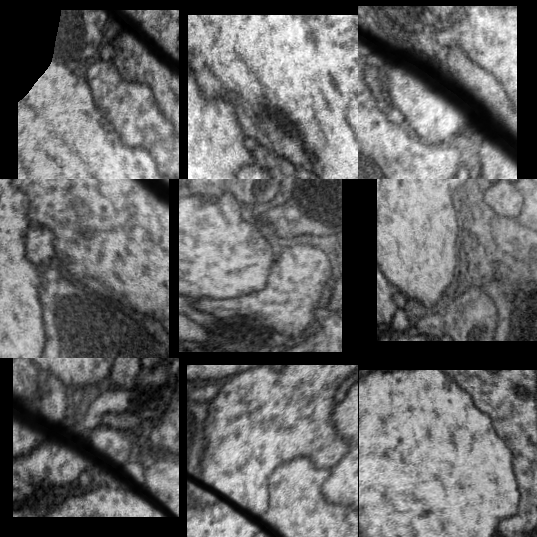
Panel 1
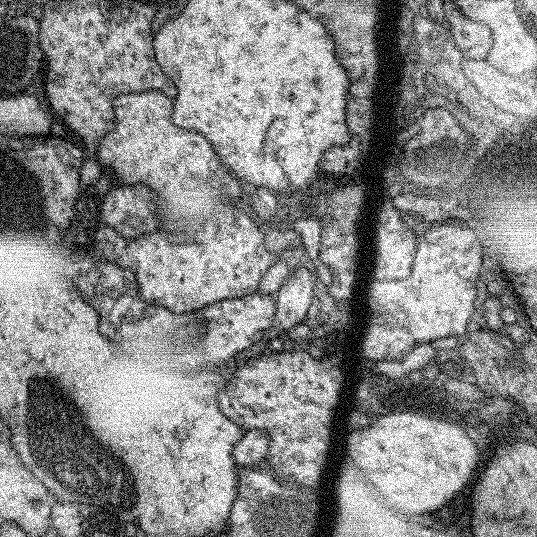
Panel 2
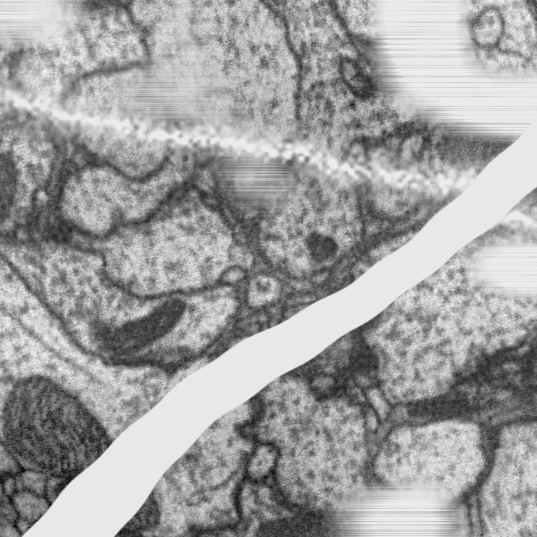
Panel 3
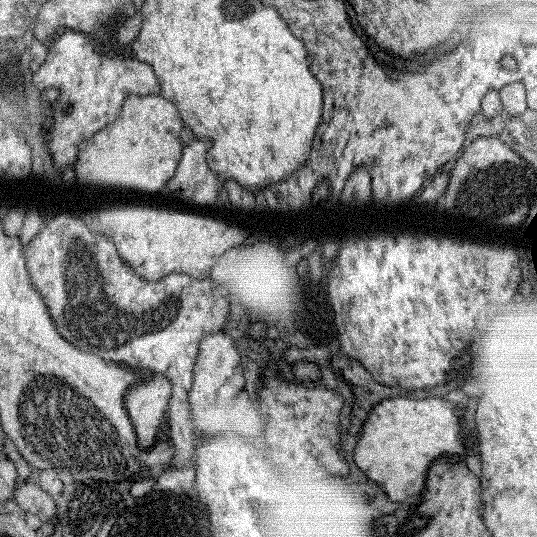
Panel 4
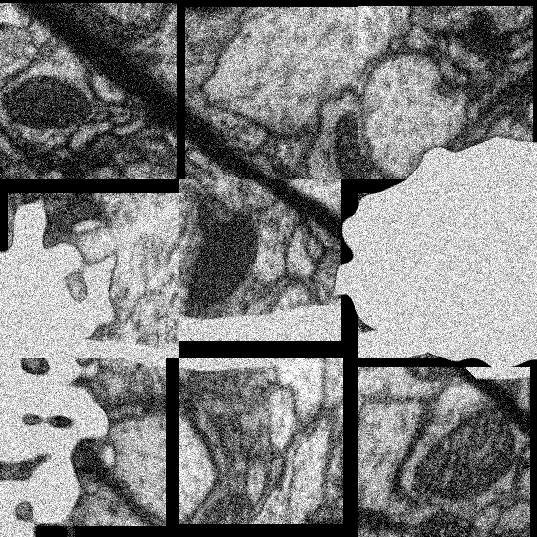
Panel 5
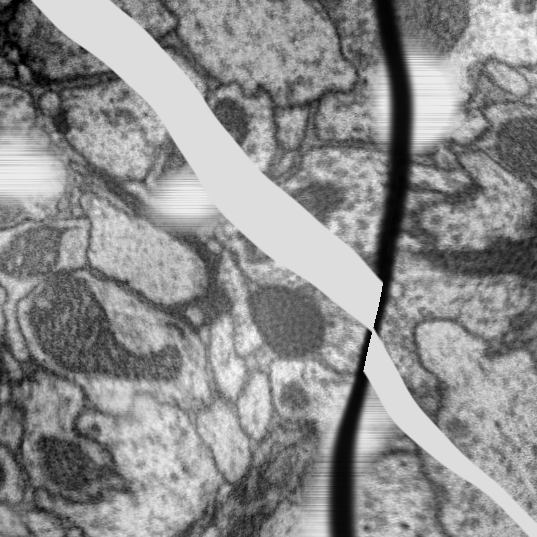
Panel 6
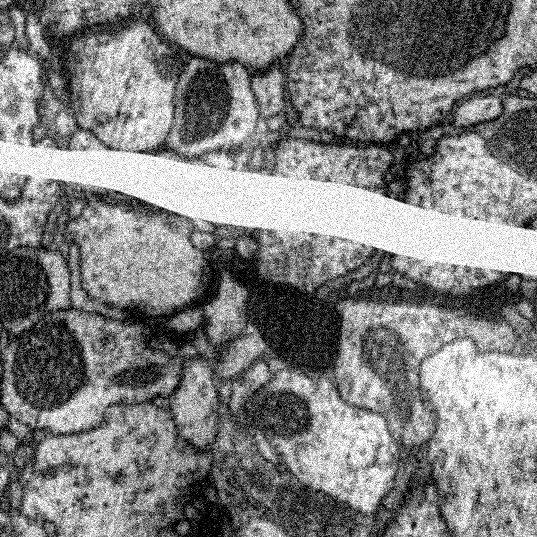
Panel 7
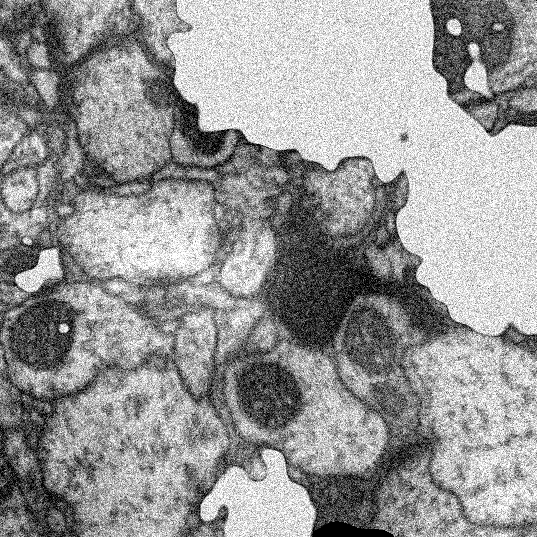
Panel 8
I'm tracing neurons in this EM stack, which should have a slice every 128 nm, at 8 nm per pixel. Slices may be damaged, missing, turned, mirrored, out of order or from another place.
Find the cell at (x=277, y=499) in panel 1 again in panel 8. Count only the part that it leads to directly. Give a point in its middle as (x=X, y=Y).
(x=124, y=108)

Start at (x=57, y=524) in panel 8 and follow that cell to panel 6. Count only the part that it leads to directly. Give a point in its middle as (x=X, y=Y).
(x=46, y=527)

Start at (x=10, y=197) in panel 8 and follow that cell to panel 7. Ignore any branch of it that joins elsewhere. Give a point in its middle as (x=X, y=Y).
(x=7, y=94)

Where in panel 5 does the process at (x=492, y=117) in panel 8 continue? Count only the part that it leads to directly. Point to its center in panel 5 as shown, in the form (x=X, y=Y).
(x=108, y=90)

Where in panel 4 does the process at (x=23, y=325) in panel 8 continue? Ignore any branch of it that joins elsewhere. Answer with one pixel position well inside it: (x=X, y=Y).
(x=159, y=329)

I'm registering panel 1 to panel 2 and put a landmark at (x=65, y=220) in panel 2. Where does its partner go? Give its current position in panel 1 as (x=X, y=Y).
(x=96, y=28)

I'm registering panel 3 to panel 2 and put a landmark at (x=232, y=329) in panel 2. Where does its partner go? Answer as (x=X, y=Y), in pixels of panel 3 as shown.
(x=207, y=309)

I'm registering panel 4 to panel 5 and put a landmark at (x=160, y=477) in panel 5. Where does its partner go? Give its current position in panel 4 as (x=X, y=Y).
(x=398, y=447)

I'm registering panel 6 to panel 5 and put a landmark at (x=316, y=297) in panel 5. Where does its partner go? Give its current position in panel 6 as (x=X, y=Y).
(x=208, y=356)

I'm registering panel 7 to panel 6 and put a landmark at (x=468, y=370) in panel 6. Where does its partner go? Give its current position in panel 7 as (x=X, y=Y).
(x=472, y=395)

